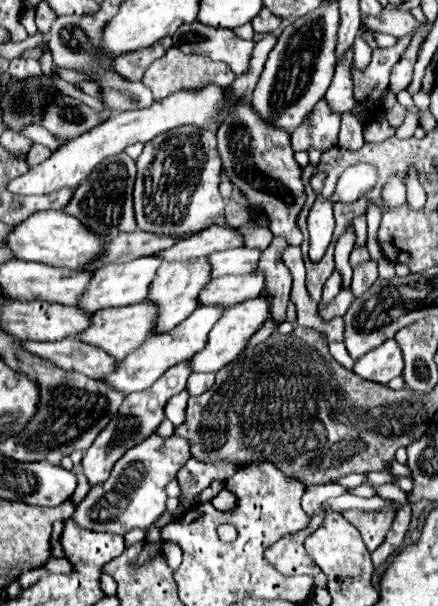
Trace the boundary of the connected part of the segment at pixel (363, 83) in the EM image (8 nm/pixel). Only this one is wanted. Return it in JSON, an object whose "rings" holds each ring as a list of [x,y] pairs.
{"rings":[[[404,36],[404,38],[400,38],[400,42],[396,46],[386,48],[386,50],[376,50],[372,54],[372,62],[368,64],[368,68],[364,72],[352,70],[354,96],[356,96],[354,114],[358,110],[364,110],[364,112],[378,110],[378,106],[380,106],[378,96],[382,94],[382,90],[388,88],[390,72],[396,66],[396,62],[402,58],[410,40],[412,40],[410,36]]]}

